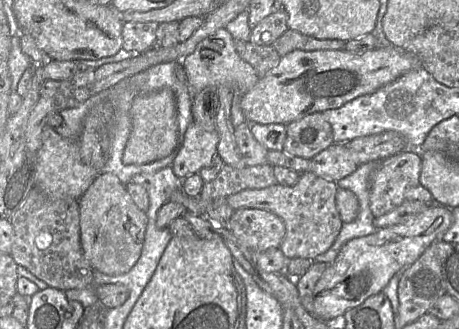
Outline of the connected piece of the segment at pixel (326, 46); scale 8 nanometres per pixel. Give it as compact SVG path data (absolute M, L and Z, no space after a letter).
M287 29L272 43L272 47L282 57L294 50L344 50L345 42L338 39L317 39L296 30Z

